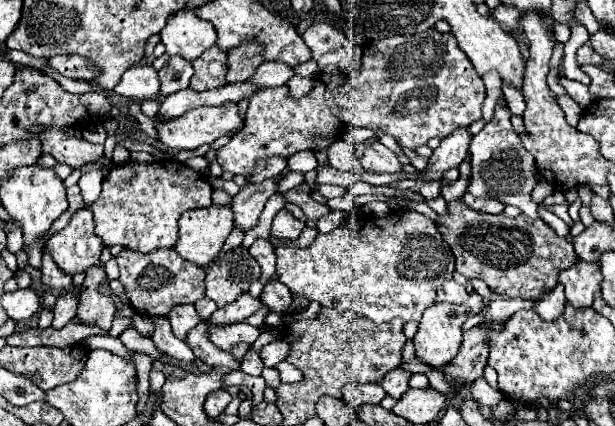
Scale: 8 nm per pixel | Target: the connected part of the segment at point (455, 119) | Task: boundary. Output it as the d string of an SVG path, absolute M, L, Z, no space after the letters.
M432 28L412 36L392 36L364 48L362 74L358 78L350 78L344 72L320 74L316 78L314 90L300 100L290 100L288 86L264 88L256 92L250 98L242 132L238 132L226 146L218 150L216 160L226 172L250 176L256 160L260 158L268 156L288 158L300 150L312 150L314 148L312 136L320 134L324 138L334 138L350 127L384 130L386 134L392 134L404 148L418 148L426 144L430 138L436 136L446 138L456 128L466 128L472 122L480 120L482 104L484 104L484 82L480 76L476 76L472 62L468 60L468 56L464 56L464 52L460 52L456 38L452 34L440 34L438 30Z

